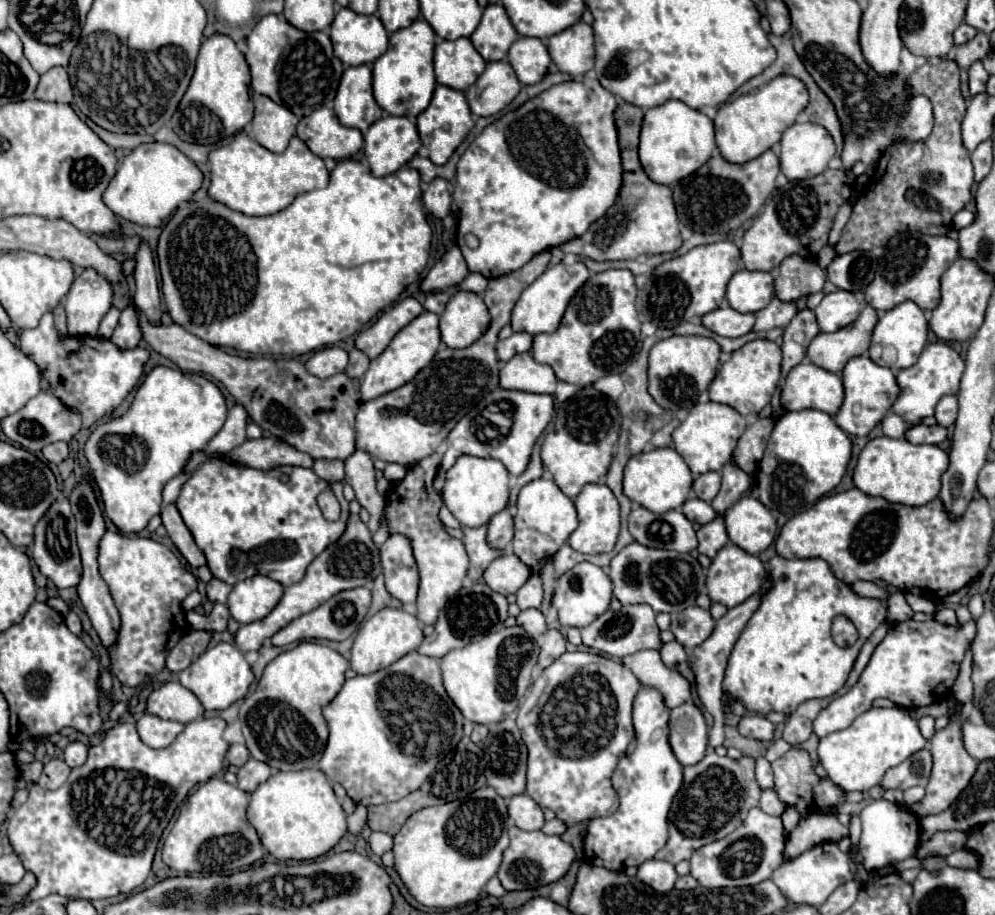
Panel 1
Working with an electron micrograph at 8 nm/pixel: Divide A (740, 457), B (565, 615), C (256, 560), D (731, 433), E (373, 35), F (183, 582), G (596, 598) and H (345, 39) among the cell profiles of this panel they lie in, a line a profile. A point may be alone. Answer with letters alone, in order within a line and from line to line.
A
B G
C
D
E H
F

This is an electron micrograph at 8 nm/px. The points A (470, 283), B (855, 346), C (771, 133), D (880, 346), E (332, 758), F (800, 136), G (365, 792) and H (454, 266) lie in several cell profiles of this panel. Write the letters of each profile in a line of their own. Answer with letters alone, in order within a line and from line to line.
A
B
C
D
E G
F
H

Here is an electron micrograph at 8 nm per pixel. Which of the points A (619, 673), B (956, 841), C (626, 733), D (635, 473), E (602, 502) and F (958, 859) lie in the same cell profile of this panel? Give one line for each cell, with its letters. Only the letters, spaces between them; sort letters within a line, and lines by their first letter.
A C
B
D
E
F

